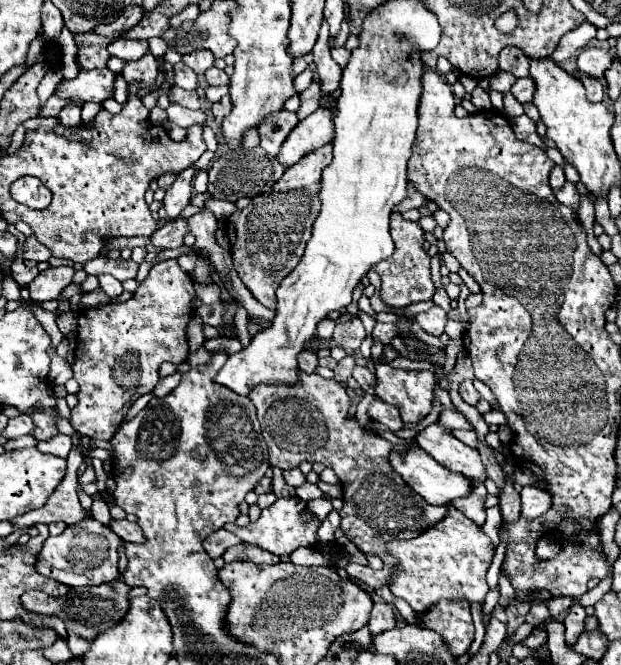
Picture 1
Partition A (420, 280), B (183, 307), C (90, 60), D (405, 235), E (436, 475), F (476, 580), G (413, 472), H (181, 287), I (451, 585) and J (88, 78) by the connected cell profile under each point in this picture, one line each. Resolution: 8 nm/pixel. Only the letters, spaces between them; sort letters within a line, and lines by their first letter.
A D
B H
C
E G
F I
J

